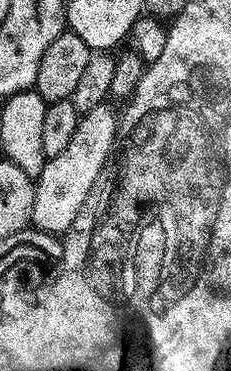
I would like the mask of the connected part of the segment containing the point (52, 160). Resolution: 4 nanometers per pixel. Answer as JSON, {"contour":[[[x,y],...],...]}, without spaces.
{"contour":[[[103,102],[79,115],[76,134],[72,134],[68,146],[64,146],[60,154],[49,157],[44,170],[34,180],[34,201],[30,222],[35,229],[65,234],[72,226],[72,222],[76,222],[76,214],[80,214],[80,206],[84,206],[84,198],[88,198],[112,150],[112,142],[118,129],[118,116],[107,106],[108,104]]]}

